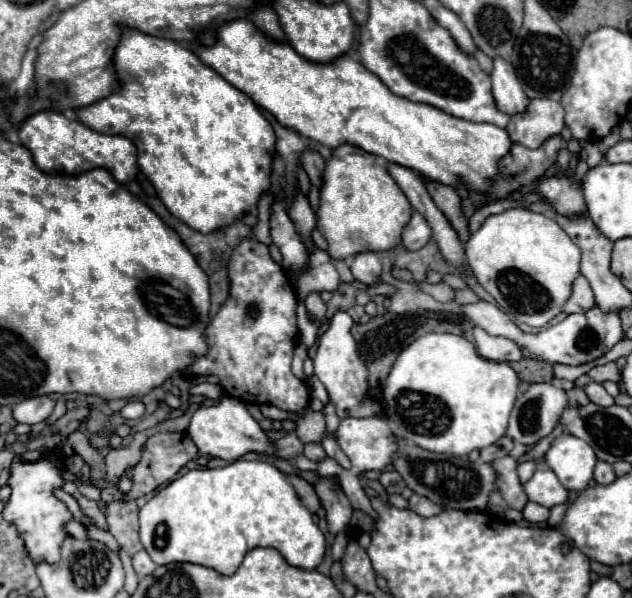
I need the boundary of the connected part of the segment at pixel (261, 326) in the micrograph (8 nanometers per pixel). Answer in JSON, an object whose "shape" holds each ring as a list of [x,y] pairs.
{"shape":[[[242,239],[238,247],[232,251],[230,261],[228,261],[228,279],[230,279],[230,295],[204,331],[208,351],[202,357],[192,357],[192,363],[182,373],[184,375],[216,375],[226,395],[230,397],[250,395],[248,399],[250,403],[270,403],[284,411],[306,409],[310,401],[310,389],[290,369],[292,351],[298,343],[298,325],[296,325],[298,299],[294,295],[292,281],[288,279],[284,269],[272,261],[268,247],[256,239]]]}

